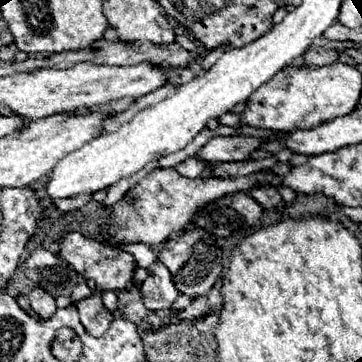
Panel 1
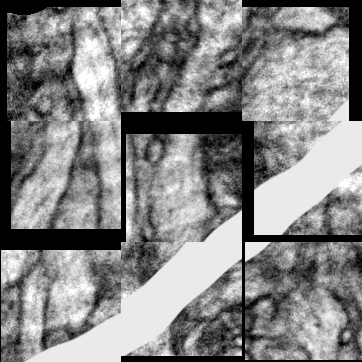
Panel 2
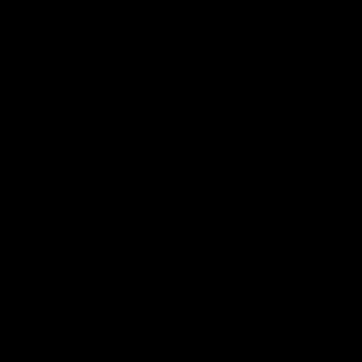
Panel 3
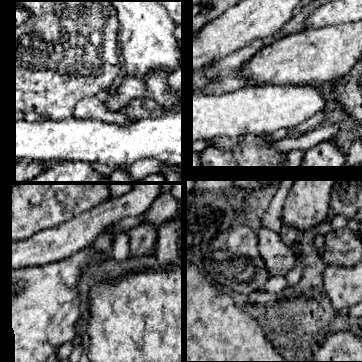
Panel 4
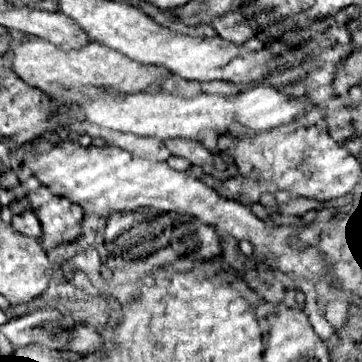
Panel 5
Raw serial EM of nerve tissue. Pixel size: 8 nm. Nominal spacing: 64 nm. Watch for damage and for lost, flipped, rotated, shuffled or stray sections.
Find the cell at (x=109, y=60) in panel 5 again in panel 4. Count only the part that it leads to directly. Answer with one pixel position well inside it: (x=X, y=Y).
(x=317, y=55)

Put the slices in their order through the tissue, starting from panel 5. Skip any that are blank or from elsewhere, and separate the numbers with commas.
5, 2, 1, 4

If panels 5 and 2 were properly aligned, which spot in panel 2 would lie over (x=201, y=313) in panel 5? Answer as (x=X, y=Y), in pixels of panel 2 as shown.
(x=283, y=99)

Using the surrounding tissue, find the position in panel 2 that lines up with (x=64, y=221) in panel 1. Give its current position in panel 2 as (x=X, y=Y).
(x=146, y=269)

